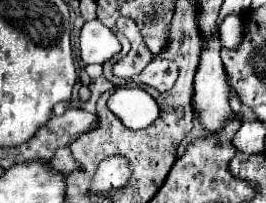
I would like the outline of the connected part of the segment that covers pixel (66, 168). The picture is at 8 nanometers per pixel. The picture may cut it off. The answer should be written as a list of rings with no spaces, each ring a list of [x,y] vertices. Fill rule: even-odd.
[[[69,147],[59,149],[51,161],[53,161],[53,165],[55,165],[55,167],[59,167],[63,173],[71,173],[73,169],[79,169],[79,163],[77,163],[77,161],[73,161]]]

